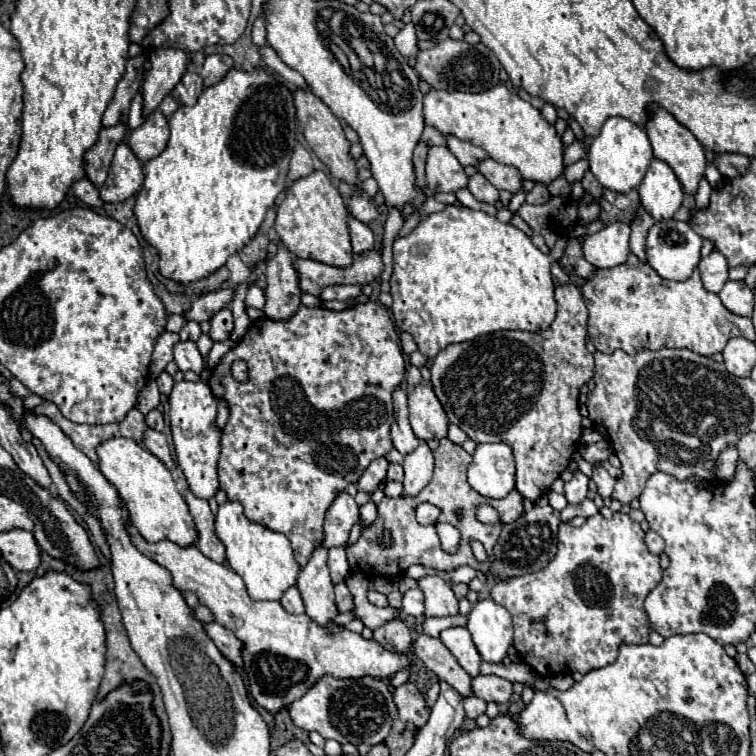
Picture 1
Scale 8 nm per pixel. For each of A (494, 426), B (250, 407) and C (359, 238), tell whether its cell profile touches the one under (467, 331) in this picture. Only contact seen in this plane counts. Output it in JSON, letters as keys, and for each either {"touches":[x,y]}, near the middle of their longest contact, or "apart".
{"A":{"touches":[508,329]},"B":{"touches":[393,321]},"C":"apart"}

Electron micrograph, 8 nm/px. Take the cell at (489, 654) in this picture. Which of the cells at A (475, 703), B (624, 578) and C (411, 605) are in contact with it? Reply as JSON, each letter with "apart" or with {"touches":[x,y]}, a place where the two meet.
{"A":"apart","B":{"touches":[507,611]},"C":"apart"}

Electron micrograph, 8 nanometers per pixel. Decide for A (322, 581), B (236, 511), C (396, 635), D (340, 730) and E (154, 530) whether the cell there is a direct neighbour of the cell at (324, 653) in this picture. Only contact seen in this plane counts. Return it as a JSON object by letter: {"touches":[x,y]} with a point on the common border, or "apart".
{"A":{"touches":[316,621]},"B":{"touches":[246,587]},"C":{"touches":[389,649]},"D":{"touches":[336,677]},"E":{"touches":[159,541]}}

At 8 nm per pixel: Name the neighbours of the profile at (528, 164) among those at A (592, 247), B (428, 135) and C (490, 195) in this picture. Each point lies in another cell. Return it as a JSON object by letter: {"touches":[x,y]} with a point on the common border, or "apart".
{"A":"apart","B":{"touches":[436,128]},"C":"apart"}

